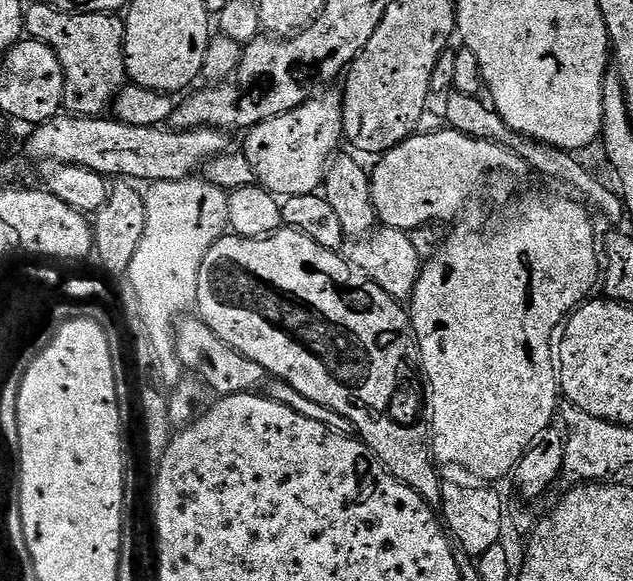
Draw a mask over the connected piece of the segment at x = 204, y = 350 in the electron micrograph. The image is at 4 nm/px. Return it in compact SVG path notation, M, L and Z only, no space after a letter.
M182 316L175 325L177 358L181 361L182 370L189 372L190 369L193 372L190 374L200 378L208 388L210 385L217 395L252 393L260 390L267 381L265 369L259 367L259 363L255 363L255 359L247 359L247 355L235 351L235 347L223 343L223 339L219 339L215 335L215 331L211 331L211 327L207 327L200 316L192 316Z

